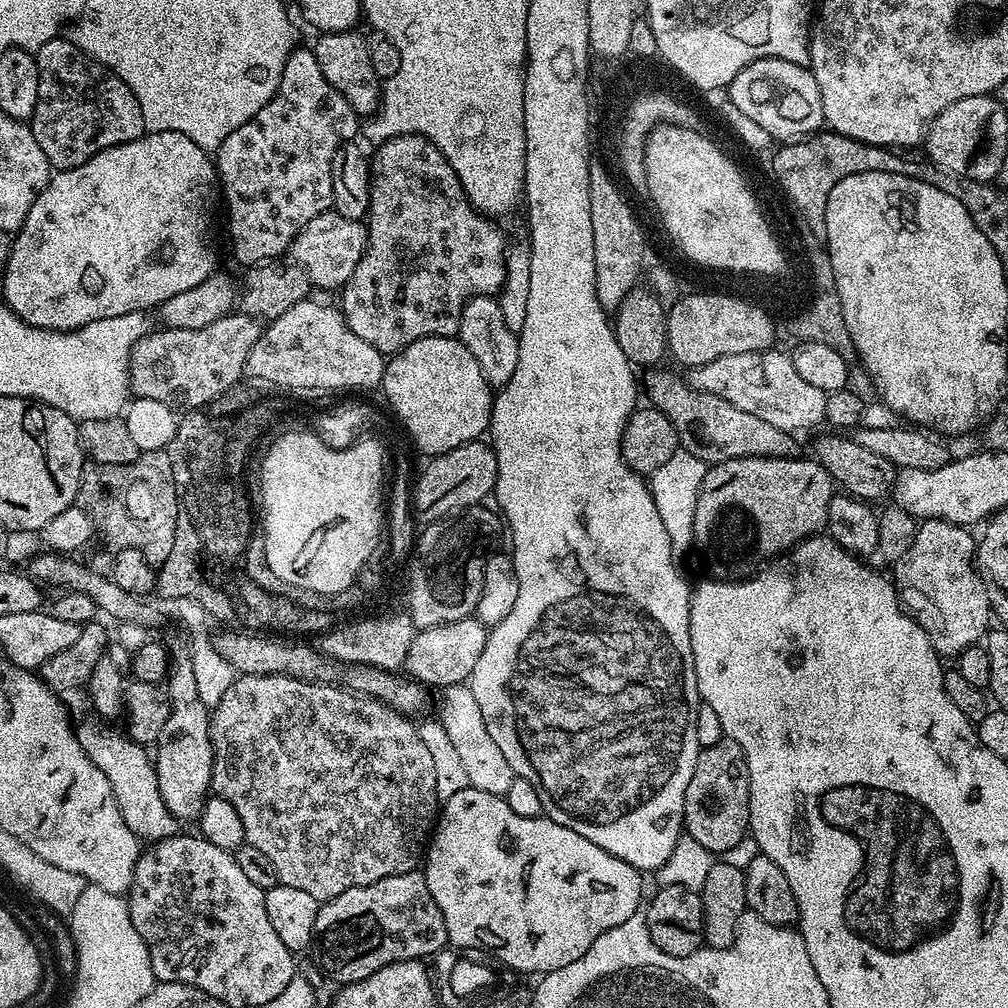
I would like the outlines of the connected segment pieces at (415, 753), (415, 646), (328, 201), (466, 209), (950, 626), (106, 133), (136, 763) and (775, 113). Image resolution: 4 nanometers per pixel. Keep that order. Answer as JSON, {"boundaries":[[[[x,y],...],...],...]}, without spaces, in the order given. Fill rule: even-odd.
{"boundaries":[[[[283,674],[278,676],[237,675],[233,679],[230,690],[226,690],[226,694],[222,694],[216,707],[211,709],[208,733],[212,739],[211,791],[215,795],[226,798],[226,802],[230,802],[234,810],[238,810],[238,818],[242,818],[245,841],[258,846],[258,850],[262,850],[262,854],[270,858],[279,883],[294,886],[297,890],[306,890],[310,898],[323,902],[338,898],[338,894],[346,890],[373,884],[387,876],[417,871],[434,831],[442,801],[436,793],[434,761],[430,759],[426,745],[422,743],[419,727],[415,723],[412,725],[407,715],[397,712],[395,708],[389,707],[380,700],[369,700],[368,697],[345,690],[343,687],[340,689],[332,684],[320,683]]],[[[475,618],[419,629],[410,642],[403,671],[413,681],[419,682],[429,689],[432,687],[443,690],[463,685],[471,677],[478,658],[482,658],[482,646],[486,646],[488,634],[489,629]]],[[[311,47],[293,48],[291,54],[286,58],[286,66],[282,70],[282,78],[276,95],[270,102],[266,102],[266,106],[262,106],[262,110],[258,110],[258,114],[254,114],[254,118],[250,118],[250,122],[246,122],[246,126],[238,126],[238,130],[234,130],[234,134],[230,134],[230,138],[226,138],[226,142],[222,142],[222,146],[214,153],[218,188],[221,193],[224,191],[224,204],[228,207],[228,236],[232,239],[232,252],[236,255],[238,263],[244,264],[243,266],[264,266],[275,261],[272,260],[275,256],[280,256],[283,252],[285,255],[291,249],[296,235],[311,220],[332,208],[334,165],[344,145],[355,141],[356,136],[358,136],[356,111],[350,106],[350,102],[346,102],[346,98],[342,98],[342,94],[338,94],[338,90],[334,90],[334,86],[330,86],[330,82],[326,82],[326,74],[322,74],[322,66],[318,66],[318,58],[312,53]]],[[[395,136],[392,140],[385,140],[373,152],[376,153],[371,153],[370,156],[370,206],[366,217],[368,249],[364,251],[364,257],[358,262],[354,274],[350,274],[350,278],[345,282],[342,289],[344,297],[338,301],[338,304],[350,330],[354,330],[354,334],[358,334],[358,338],[370,342],[370,346],[374,346],[374,350],[385,354],[395,354],[427,336],[455,337],[460,330],[460,315],[466,301],[471,300],[474,296],[496,296],[503,288],[506,243],[504,244],[503,234],[492,225],[495,223],[489,217],[480,215],[472,207],[450,162],[446,162],[446,158],[438,150],[438,146],[431,144],[425,136]]],[[[923,520],[917,525],[914,540],[908,550],[899,556],[893,565],[896,572],[894,583],[898,589],[900,603],[905,612],[926,630],[930,646],[940,653],[941,657],[959,657],[966,649],[979,645],[985,639],[990,628],[990,605],[986,586],[975,566],[975,537],[970,536],[965,527],[950,524],[945,520]]],[[[57,38],[46,42],[34,55],[38,66],[38,102],[30,127],[53,169],[82,166],[82,162],[110,146],[134,142],[145,135],[142,106],[138,106],[130,86],[90,59],[81,48]]],[[[96,724],[79,725],[76,728],[76,737],[82,746],[82,750],[86,750],[90,762],[94,762],[94,766],[98,766],[98,770],[102,770],[102,774],[106,774],[106,782],[110,782],[110,790],[114,790],[114,802],[118,802],[122,822],[126,822],[126,826],[131,832],[144,838],[152,836],[153,841],[165,840],[168,836],[177,835],[178,821],[172,817],[170,810],[166,810],[166,802],[162,802],[162,794],[158,790],[156,765],[145,745],[137,744],[127,735],[121,734],[119,736],[118,733],[111,732],[108,728],[99,728]]],[[[769,58],[755,60],[747,64],[726,89],[726,96],[741,111],[741,117],[750,123],[757,124],[768,136],[777,136],[780,142],[792,142],[797,138],[807,137],[815,133],[824,124],[824,111],[822,110],[822,94],[818,94],[818,82],[814,82],[811,71],[803,64],[786,62]]]]}

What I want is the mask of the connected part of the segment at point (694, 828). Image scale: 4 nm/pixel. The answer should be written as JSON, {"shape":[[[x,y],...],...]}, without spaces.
{"shape":[[[727,738],[709,748],[701,748],[684,795],[683,831],[698,846],[706,846],[714,854],[727,854],[749,835],[749,822],[750,782],[743,750]]]}

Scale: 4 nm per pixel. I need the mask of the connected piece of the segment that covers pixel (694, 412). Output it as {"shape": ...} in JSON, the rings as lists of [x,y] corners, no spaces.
{"shape":[[[660,370],[649,371],[652,373],[642,380],[643,391],[644,388],[648,391],[647,403],[670,418],[680,439],[679,447],[707,466],[734,458],[792,458],[797,455],[795,435],[770,426],[770,422],[762,422],[762,418],[754,418],[754,414],[746,414],[746,410],[738,410],[738,406],[730,406],[726,398],[694,390],[683,375],[656,371]]]}

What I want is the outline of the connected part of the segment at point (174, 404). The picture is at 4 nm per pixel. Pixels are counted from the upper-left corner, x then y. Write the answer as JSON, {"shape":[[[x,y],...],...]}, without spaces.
{"shape":[[[229,314],[224,316],[218,322],[214,322],[210,326],[202,326],[202,330],[178,330],[177,328],[164,328],[156,332],[151,331],[147,336],[142,337],[139,342],[133,346],[128,358],[128,382],[130,385],[130,392],[133,397],[140,397],[142,399],[153,399],[157,402],[166,403],[173,410],[181,410],[180,408],[200,408],[203,404],[208,404],[211,400],[216,400],[223,394],[227,388],[235,386],[239,380],[244,376],[244,367],[246,366],[246,358],[250,358],[250,350],[254,350],[254,342],[258,342],[260,333],[262,331],[261,321],[247,315]]]}

